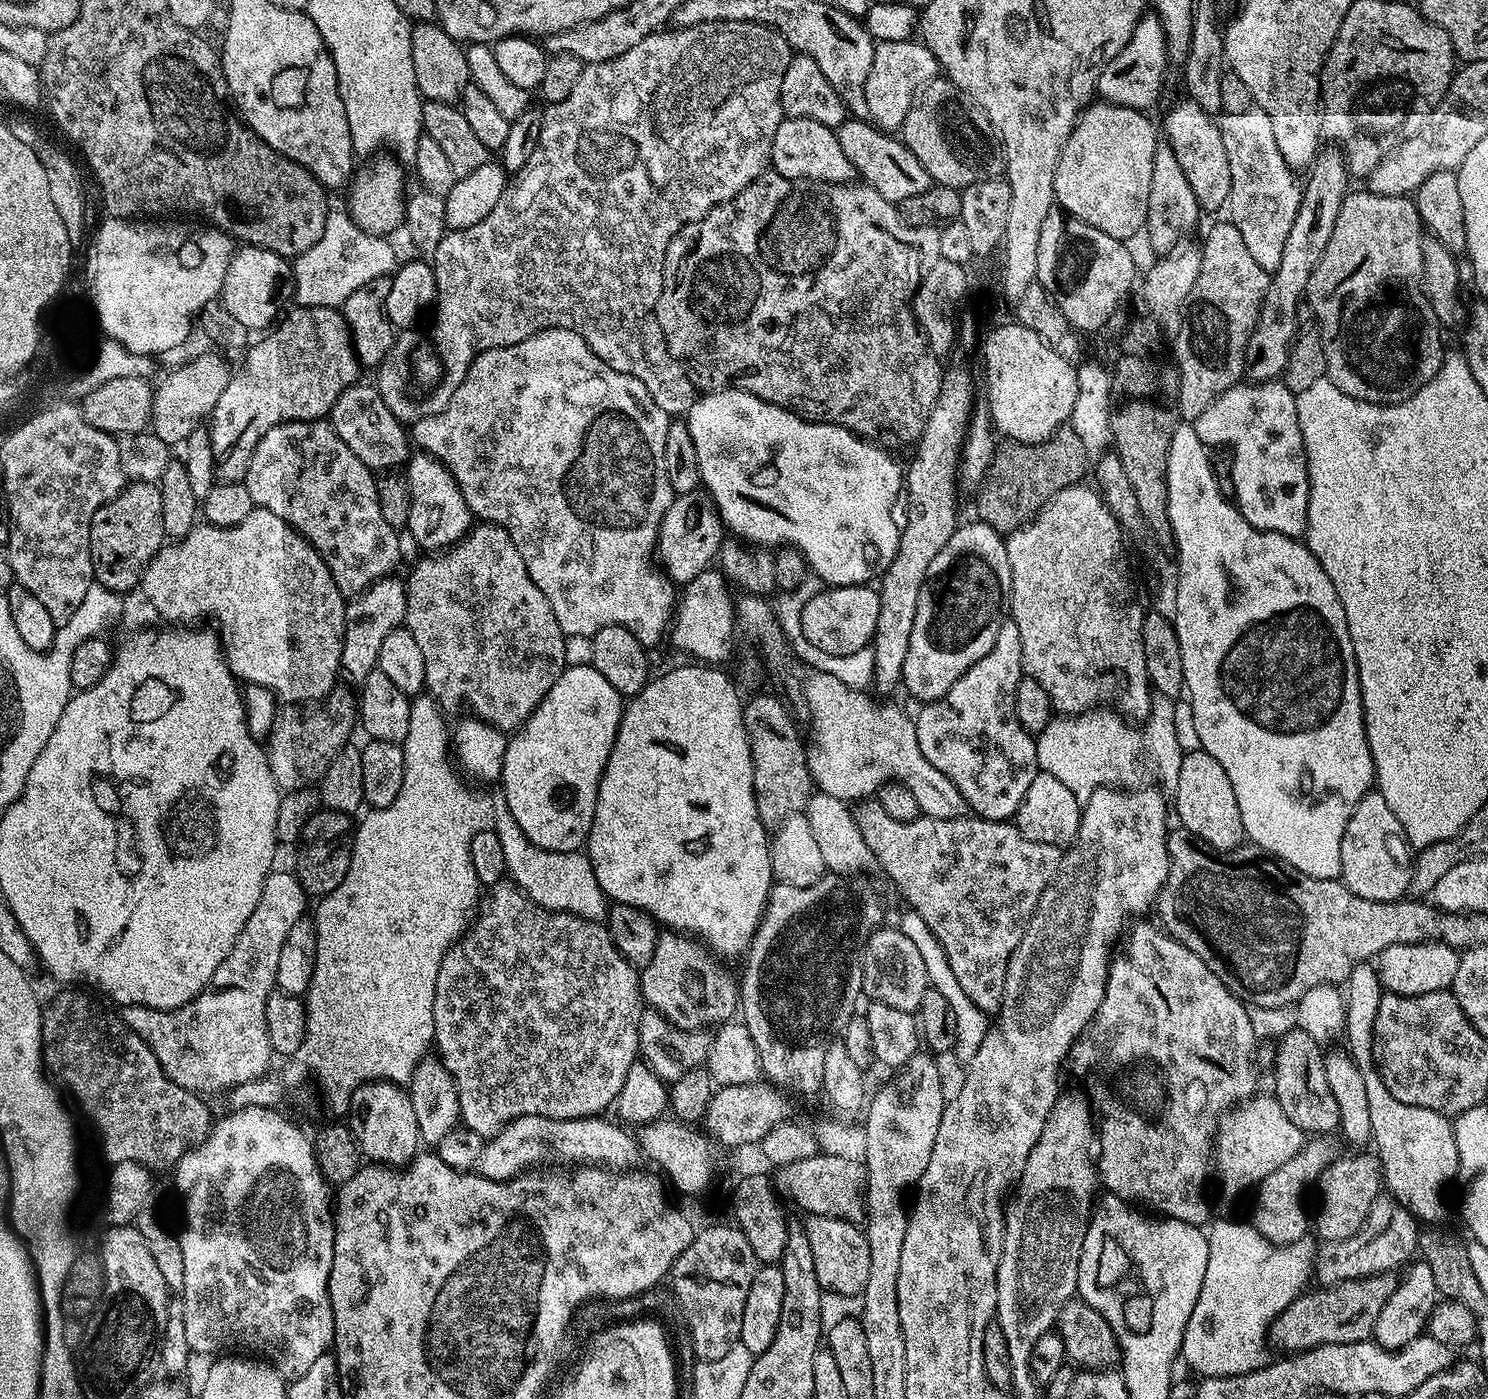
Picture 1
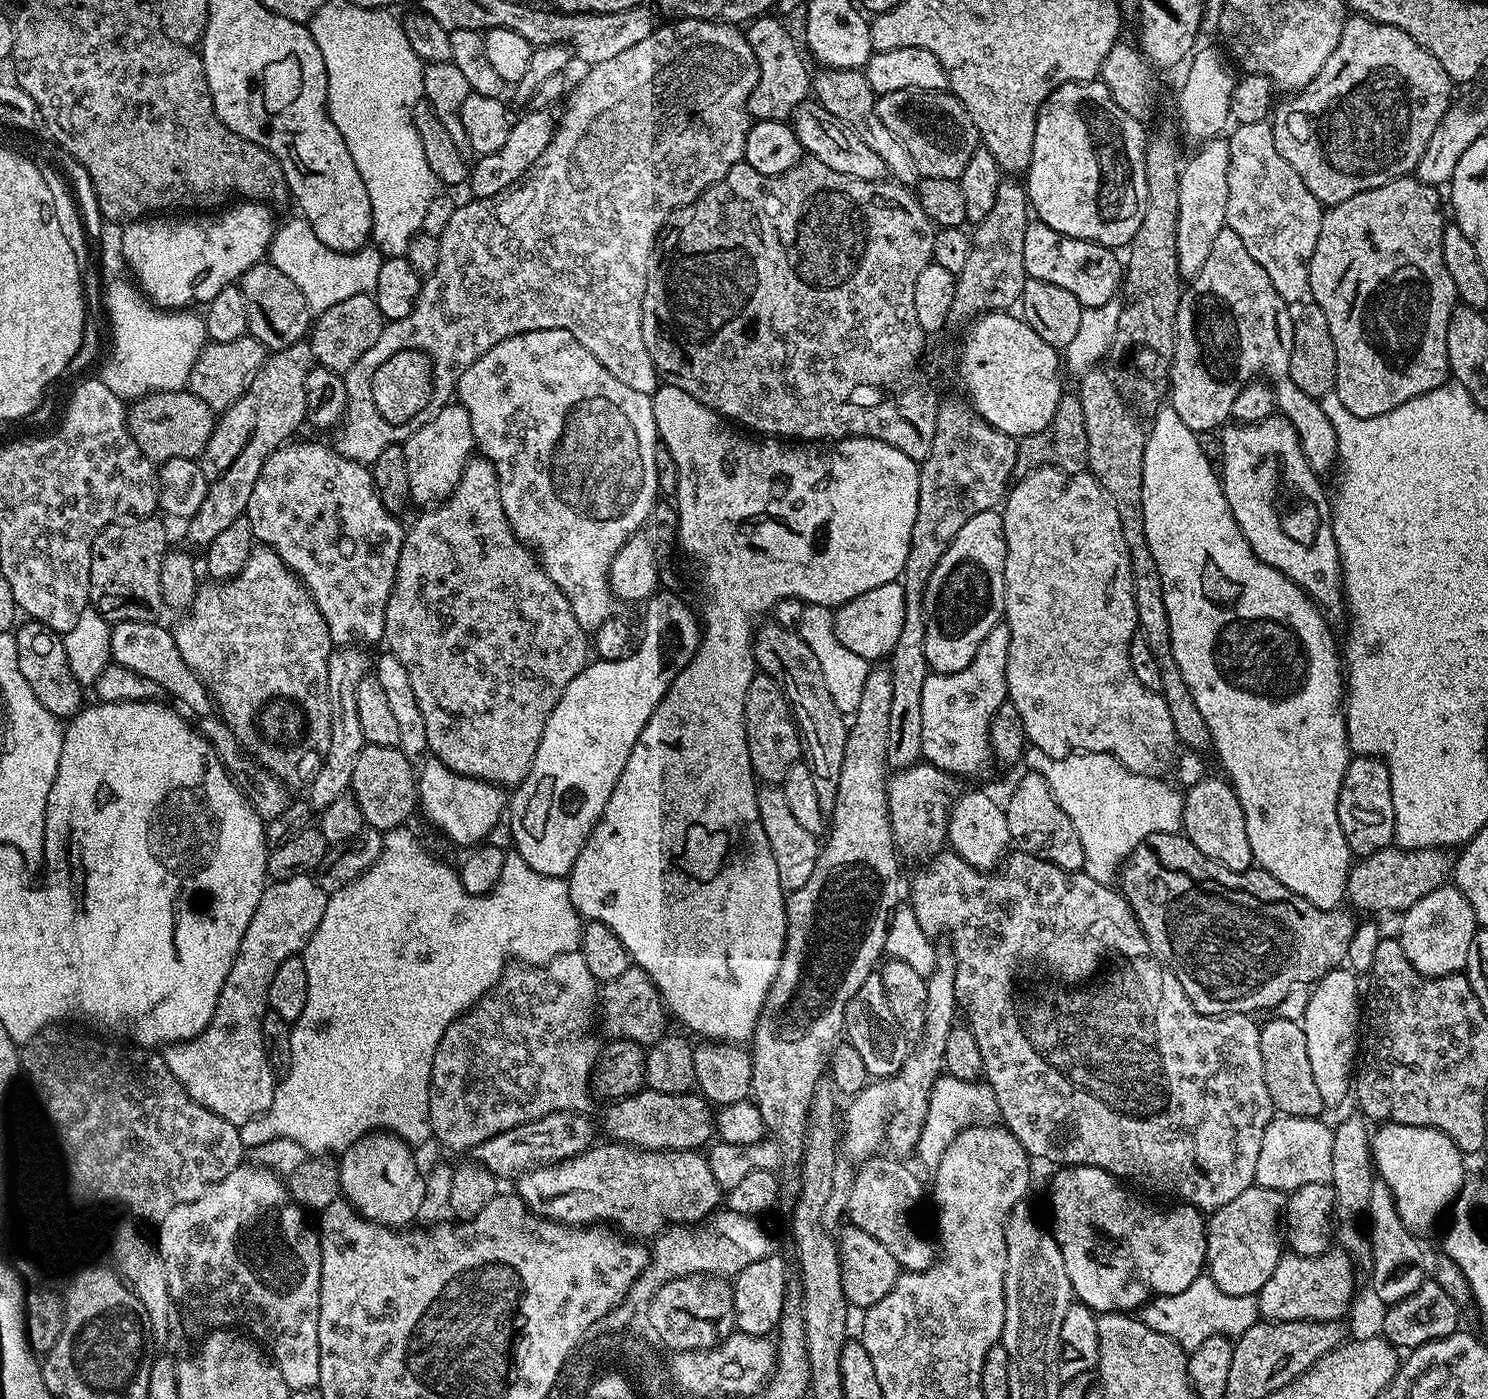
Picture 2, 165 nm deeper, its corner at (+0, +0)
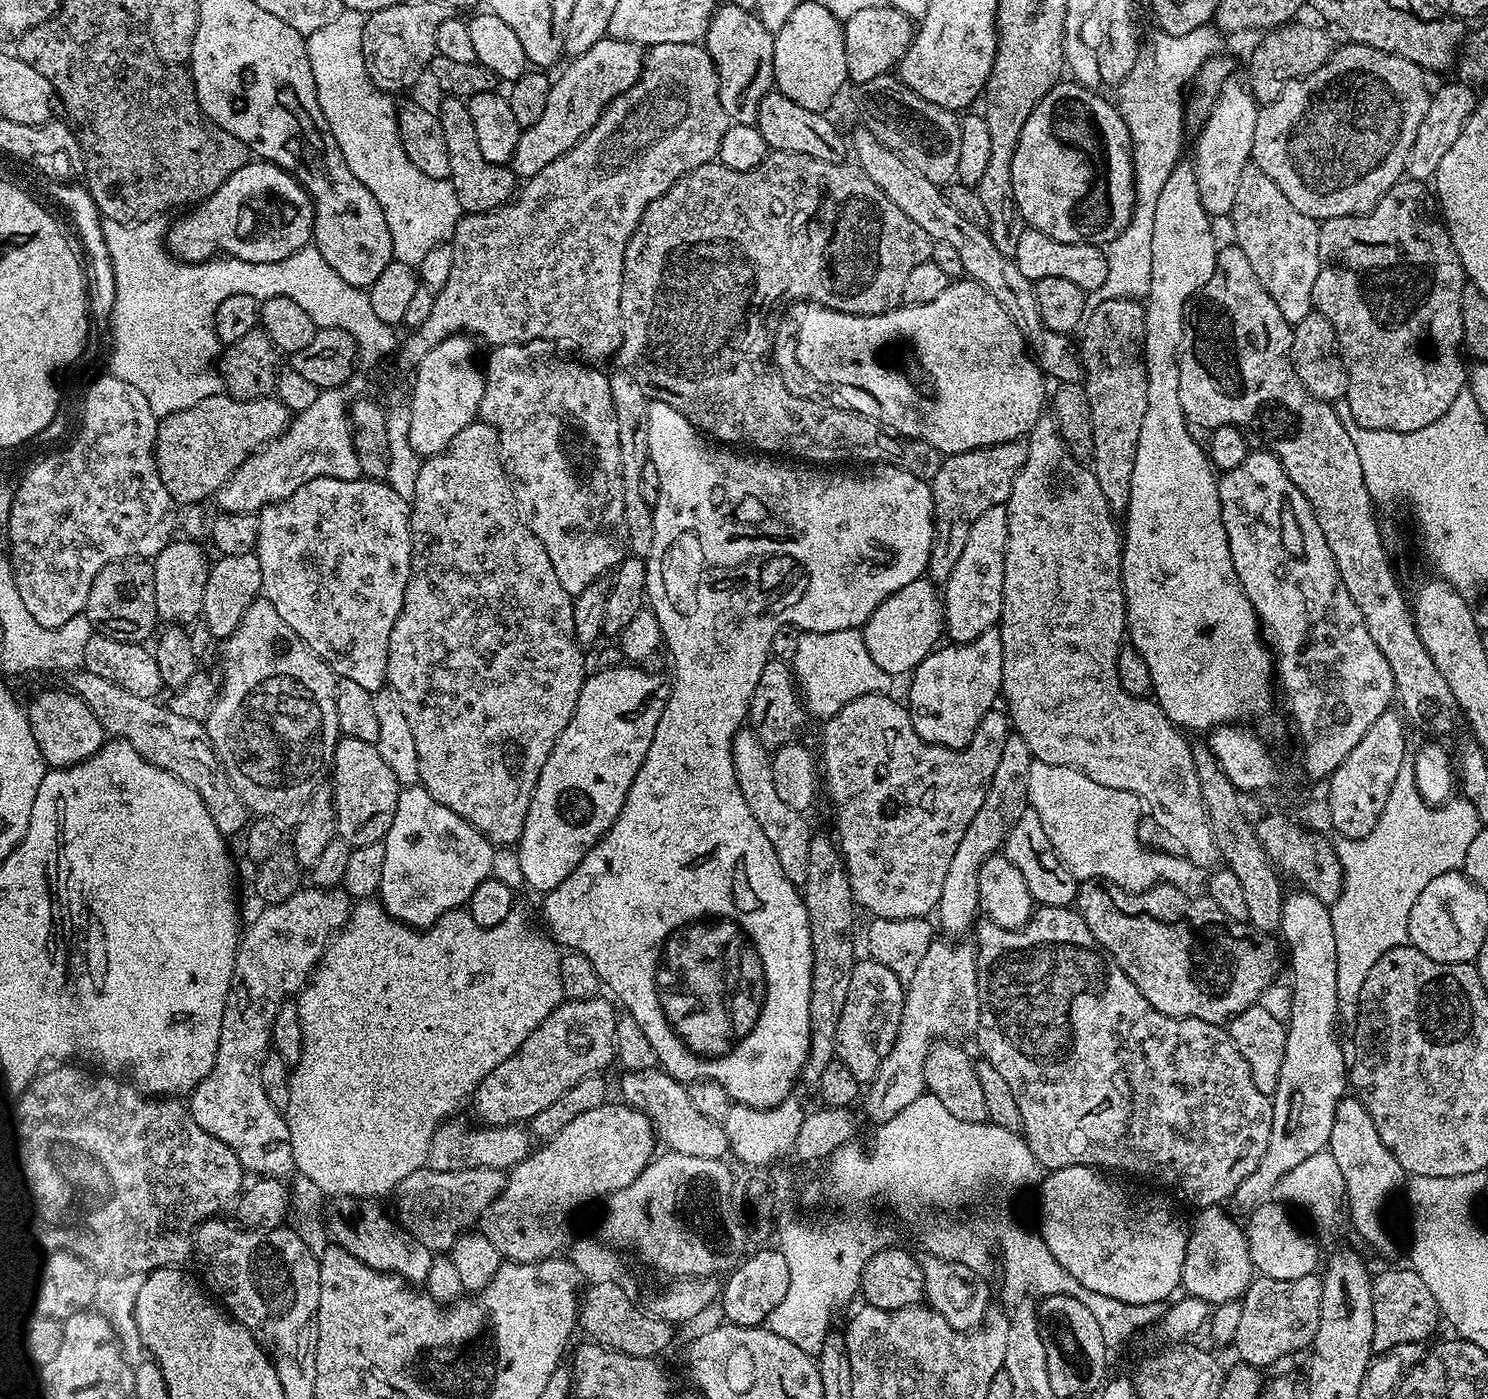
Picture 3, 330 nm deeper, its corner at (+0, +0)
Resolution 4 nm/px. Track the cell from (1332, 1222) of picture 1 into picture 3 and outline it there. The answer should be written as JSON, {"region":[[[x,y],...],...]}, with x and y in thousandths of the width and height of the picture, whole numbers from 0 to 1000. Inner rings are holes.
{"region":[[[855,856],[841,864],[839,869],[841,870],[839,871],[839,875],[837,874],[837,883],[841,906],[846,911],[869,915],[878,914],[885,909],[884,903],[887,901],[887,892],[884,890],[883,884],[878,883],[868,873],[868,869],[865,865],[866,866],[862,860]]]}

